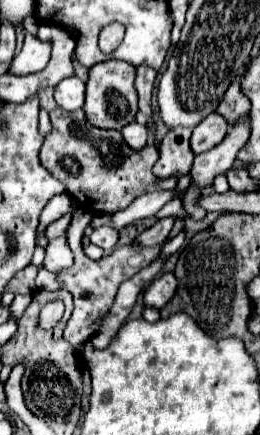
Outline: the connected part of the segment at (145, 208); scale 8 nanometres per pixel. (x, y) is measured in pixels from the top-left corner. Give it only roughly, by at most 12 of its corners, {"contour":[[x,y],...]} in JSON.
{"contour":[[185,190],[141,194],[129,208],[109,216],[93,214],[91,226],[115,230],[149,218]]}

